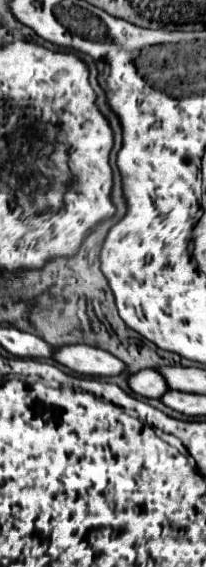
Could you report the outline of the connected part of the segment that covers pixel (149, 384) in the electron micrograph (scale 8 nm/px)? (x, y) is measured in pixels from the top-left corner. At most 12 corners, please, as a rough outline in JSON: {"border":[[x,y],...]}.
{"border":[[155,369],[127,379],[133,393],[159,399],[167,383]]}

